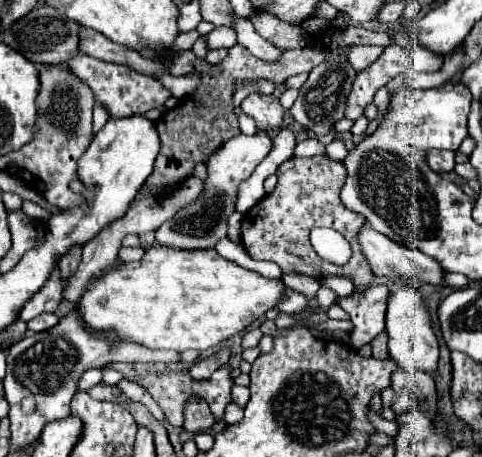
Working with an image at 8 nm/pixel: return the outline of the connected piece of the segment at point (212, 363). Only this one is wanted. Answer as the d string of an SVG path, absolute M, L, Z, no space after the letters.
M220 350L220 352L214 354L212 358L206 358L206 360L196 362L196 364L190 368L190 376L192 376L194 380L208 380L216 368L220 368L222 364L228 362L228 358L230 358L228 350Z

